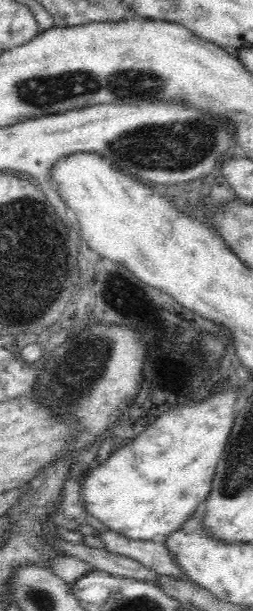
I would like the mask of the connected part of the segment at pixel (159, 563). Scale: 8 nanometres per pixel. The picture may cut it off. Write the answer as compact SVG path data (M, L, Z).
M97 531L96 537L101 540L102 549L109 553L134 559L157 574L189 580L178 568L174 555L171 555L165 548L165 543L130 539L113 531Z

